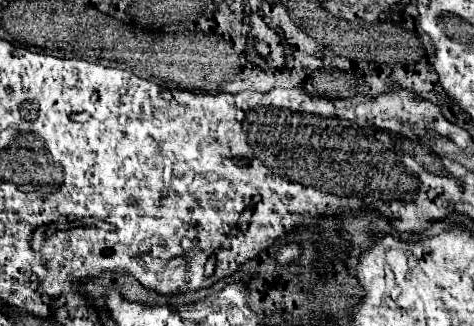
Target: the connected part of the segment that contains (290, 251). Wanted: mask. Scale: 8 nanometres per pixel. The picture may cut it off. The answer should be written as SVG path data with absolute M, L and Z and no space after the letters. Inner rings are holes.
M297 244L283 246L281 252L279 252L279 256L277 256L277 262L281 262L281 264L291 264L295 258L299 258L299 252L301 252L301 248L299 248Z

